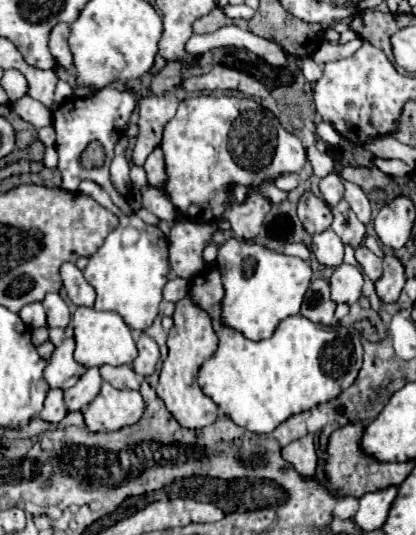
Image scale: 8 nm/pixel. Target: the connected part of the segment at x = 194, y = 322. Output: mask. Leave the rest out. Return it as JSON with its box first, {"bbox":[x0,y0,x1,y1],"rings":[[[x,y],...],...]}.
{"bbox":[156,292,218,428],"rings":[[[190,292],[182,300],[176,302],[176,312],[172,318],[174,318],[174,326],[168,332],[168,358],[162,364],[160,382],[158,382],[156,392],[164,400],[170,414],[182,426],[204,428],[218,418],[218,406],[214,404],[214,400],[210,396],[206,396],[200,390],[196,378],[198,378],[198,370],[200,370],[202,362],[216,352],[218,336],[212,328],[210,314],[194,302]]]}

